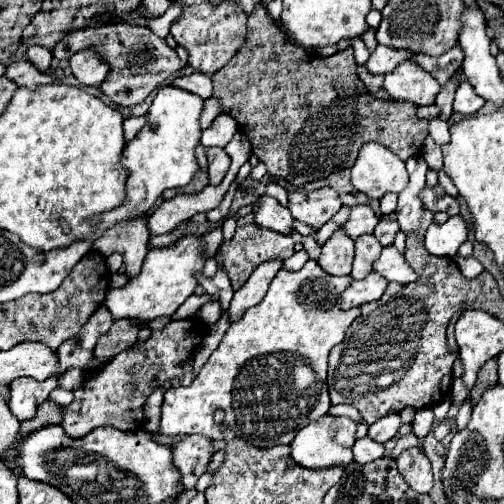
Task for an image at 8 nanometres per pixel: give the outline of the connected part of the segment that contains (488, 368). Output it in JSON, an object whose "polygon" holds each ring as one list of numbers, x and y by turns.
{"polygon":[[498,358,488,360,488,362,480,368,478,378,476,378,476,384,474,384,472,392,470,392,472,404,476,404,476,400,480,400,482,392,484,392,488,386,492,386,492,384,498,382,498,372,496,372,496,368,498,368]]}

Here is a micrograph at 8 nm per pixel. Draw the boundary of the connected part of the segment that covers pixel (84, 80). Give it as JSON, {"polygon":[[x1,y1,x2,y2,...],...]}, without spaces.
{"polygon":[[92,50,78,52,68,62,70,62,72,74,76,76,76,80,84,86,94,86,94,88,100,88,100,84,104,82,106,74,110,70,108,64]]}

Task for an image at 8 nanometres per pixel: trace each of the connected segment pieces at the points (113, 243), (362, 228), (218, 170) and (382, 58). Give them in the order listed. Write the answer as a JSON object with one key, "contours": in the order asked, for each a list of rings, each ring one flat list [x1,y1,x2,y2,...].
{"contours":[[[138,216,104,232,104,236,100,238,100,242,94,244,94,248,98,248,98,252,102,252,104,256,120,252,124,256,124,266,126,266,124,274,130,280,136,278,142,270,142,262,148,252,148,240,150,236,144,224,144,216]],[[352,206,348,222,342,226,350,238,358,238,362,234,372,234,380,218,374,214,370,206]],[[206,148,208,156,208,174,210,174,210,184,220,184,220,180,226,176,230,168,230,156,222,148]],[[378,44,366,62,366,68,370,74,388,74,402,62,414,62,414,54,408,50,396,50]]]}

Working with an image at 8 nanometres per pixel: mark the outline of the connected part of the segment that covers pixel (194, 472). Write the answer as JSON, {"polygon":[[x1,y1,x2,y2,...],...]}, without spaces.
{"polygon":[[188,434,172,444,172,462,182,474,184,488,194,488,196,480,206,472,206,464,212,456,210,440,204,436]]}

